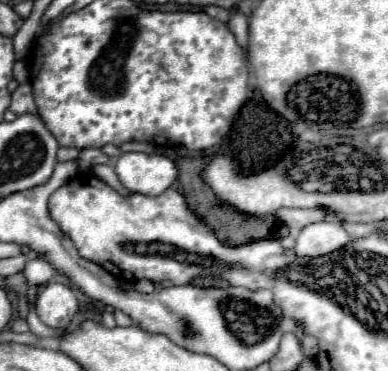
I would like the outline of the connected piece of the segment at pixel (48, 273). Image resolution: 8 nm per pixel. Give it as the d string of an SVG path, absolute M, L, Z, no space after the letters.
M29 261L25 265L23 273L29 283L45 285L47 281L51 281L57 275L57 269L53 269L53 265L49 261Z

